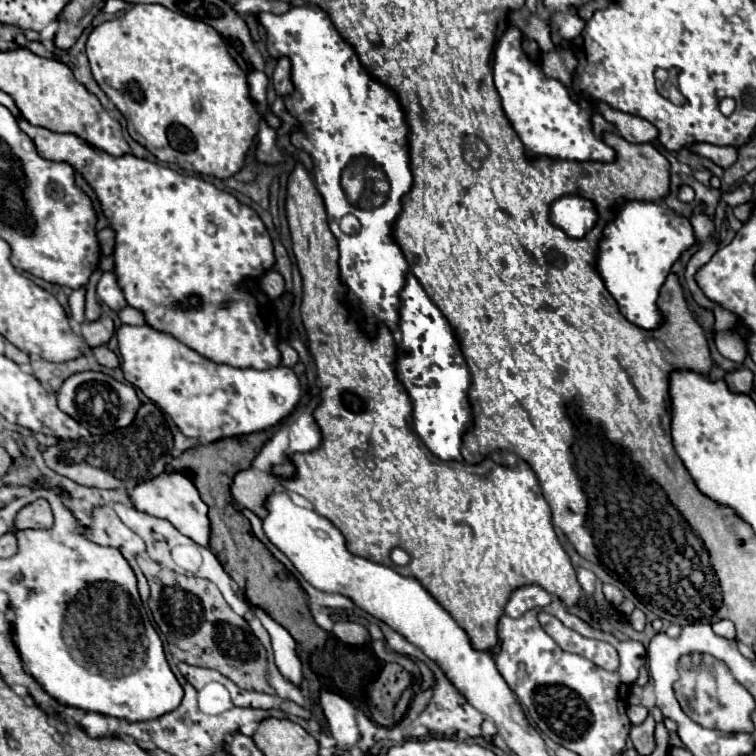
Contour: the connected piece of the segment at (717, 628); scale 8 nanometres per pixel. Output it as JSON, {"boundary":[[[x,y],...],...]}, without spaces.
{"boundary":[[[718,620],[712,624],[712,630],[722,636],[722,638],[734,638],[736,632],[734,632],[734,624],[730,620]]]}

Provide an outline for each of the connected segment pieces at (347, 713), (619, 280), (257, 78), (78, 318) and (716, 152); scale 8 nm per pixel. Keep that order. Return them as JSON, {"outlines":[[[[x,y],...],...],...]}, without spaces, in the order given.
{"outlines":[[[[322,690],[320,704],[328,720],[328,728],[336,738],[338,752],[352,748],[358,742],[358,734],[360,734],[354,720],[354,714],[356,714],[354,704],[332,690]]],[[[626,200],[614,204],[614,220],[606,224],[602,240],[598,242],[596,268],[628,322],[642,330],[658,330],[664,326],[658,308],[658,290],[664,286],[672,266],[696,244],[698,238],[692,222],[666,208],[660,200]]],[[[252,70],[250,76],[248,76],[248,84],[250,84],[250,96],[256,100],[256,106],[258,106],[260,114],[264,116],[266,110],[268,110],[268,104],[266,104],[268,78],[266,78],[266,74],[258,72],[258,70]]],[[[82,286],[70,294],[70,314],[76,324],[84,322],[84,302],[86,302],[86,286]]],[[[696,144],[690,146],[692,152],[714,160],[722,168],[730,168],[738,160],[738,148],[734,146],[716,146],[716,144]]]]}

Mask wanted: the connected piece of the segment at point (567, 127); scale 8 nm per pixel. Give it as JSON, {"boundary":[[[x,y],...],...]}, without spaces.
{"boundary":[[[510,26],[500,38],[494,50],[494,84],[502,98],[502,108],[512,122],[512,128],[524,142],[524,148],[530,158],[550,156],[564,160],[600,160],[612,162],[614,150],[608,148],[602,140],[594,140],[588,132],[588,120],[592,114],[592,104],[580,96],[580,102],[574,104],[566,86],[558,80],[550,80],[542,74],[540,66],[532,62],[520,48],[522,32]]]}

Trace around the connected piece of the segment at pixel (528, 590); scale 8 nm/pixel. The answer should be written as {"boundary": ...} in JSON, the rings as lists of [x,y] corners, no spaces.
{"boundary":[[[528,584],[528,586],[520,586],[516,588],[506,604],[504,614],[512,616],[512,618],[520,618],[526,610],[532,608],[542,608],[552,602],[553,596],[546,592],[544,588],[540,588],[538,584]]]}

